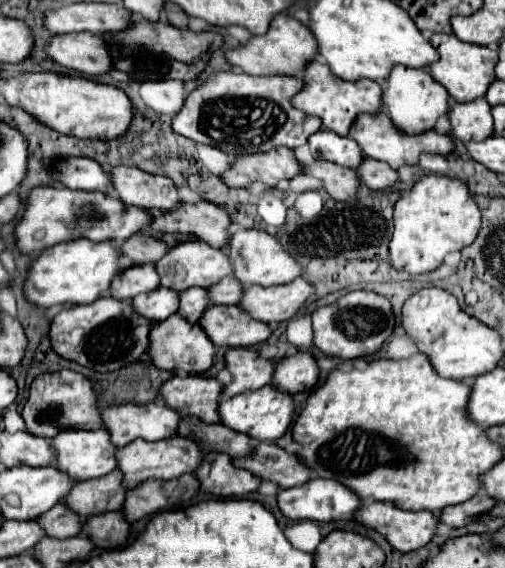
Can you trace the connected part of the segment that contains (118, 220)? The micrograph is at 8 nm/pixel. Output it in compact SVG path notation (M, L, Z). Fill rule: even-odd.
M34 188L28 198L26 212L16 226L18 248L26 254L38 254L42 246L54 246L76 238L88 238L92 242L114 240L116 244L128 240L134 234L142 234L152 224L152 218L144 208L128 206L120 198L112 198L102 192L72 192L68 188Z

